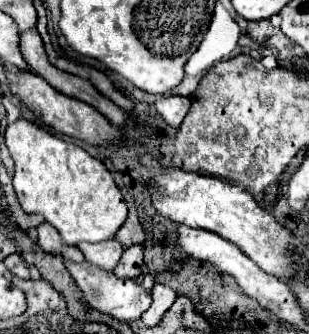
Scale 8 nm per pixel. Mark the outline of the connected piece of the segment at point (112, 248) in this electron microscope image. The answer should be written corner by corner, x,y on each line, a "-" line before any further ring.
114,237
114,239
106,239
106,241
98,241
98,243
78,243
78,249
84,253
86,261
100,265
106,271
112,271
118,265
118,259
124,251
122,243

